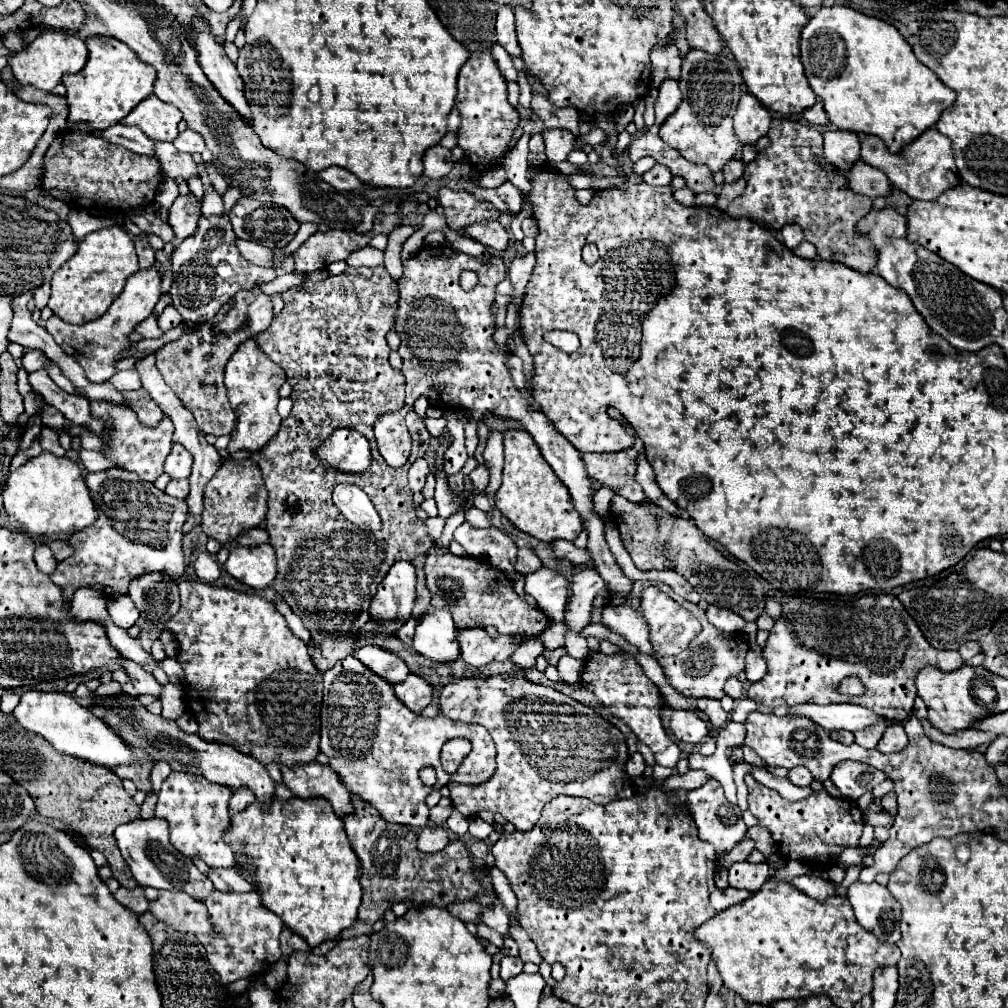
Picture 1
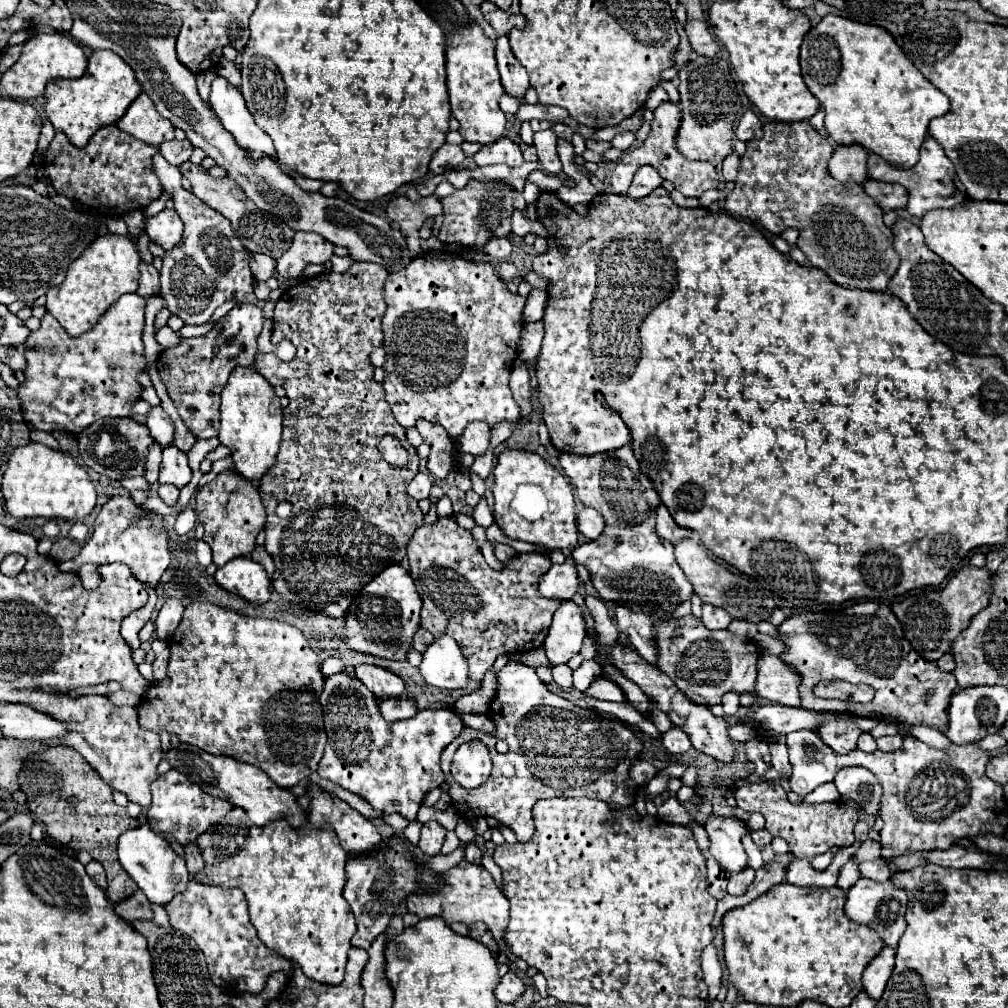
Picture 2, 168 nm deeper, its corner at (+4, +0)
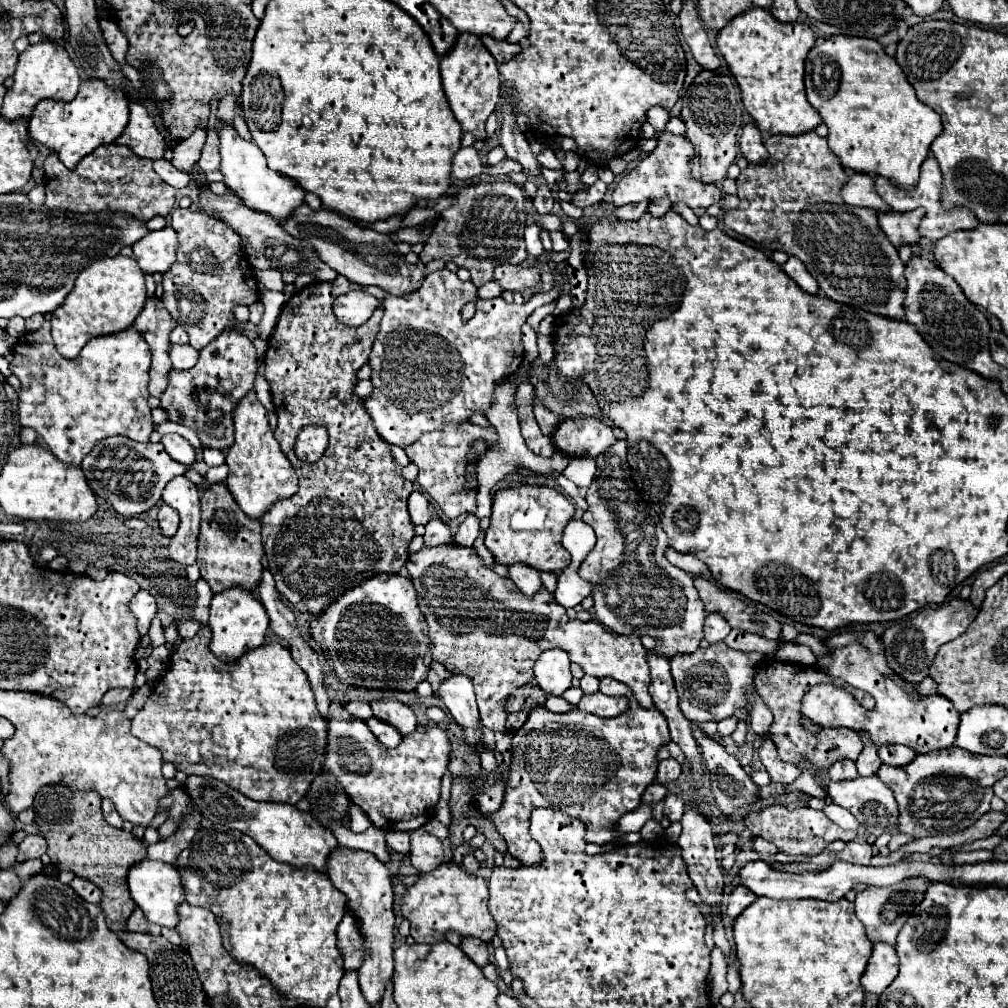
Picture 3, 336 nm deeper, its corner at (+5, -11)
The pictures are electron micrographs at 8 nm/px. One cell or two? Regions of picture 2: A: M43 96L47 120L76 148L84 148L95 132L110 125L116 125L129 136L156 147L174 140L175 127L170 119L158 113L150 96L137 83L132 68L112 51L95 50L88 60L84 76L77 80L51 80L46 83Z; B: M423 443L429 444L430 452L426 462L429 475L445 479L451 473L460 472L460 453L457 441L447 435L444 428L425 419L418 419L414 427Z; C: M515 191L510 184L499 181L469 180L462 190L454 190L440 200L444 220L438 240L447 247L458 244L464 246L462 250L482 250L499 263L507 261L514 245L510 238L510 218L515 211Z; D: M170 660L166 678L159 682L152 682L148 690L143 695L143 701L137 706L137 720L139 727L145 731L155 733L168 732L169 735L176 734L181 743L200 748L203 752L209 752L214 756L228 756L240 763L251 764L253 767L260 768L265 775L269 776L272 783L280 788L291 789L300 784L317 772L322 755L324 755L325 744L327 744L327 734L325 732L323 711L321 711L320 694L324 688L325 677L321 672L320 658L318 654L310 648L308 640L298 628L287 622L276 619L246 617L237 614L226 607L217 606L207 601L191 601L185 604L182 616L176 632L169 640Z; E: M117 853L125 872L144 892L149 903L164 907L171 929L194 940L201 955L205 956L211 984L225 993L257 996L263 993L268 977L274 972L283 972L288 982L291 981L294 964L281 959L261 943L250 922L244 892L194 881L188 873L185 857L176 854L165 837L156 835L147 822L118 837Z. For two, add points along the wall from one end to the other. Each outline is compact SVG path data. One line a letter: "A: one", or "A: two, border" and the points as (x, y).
A: two, border (142, 90), (123, 116), (114, 124)
B: one
C: two, border (509, 237), (498, 236), (492, 238), (483, 246), (482, 250)
D: one
E: two, border (191, 878), (183, 890), (165, 907)

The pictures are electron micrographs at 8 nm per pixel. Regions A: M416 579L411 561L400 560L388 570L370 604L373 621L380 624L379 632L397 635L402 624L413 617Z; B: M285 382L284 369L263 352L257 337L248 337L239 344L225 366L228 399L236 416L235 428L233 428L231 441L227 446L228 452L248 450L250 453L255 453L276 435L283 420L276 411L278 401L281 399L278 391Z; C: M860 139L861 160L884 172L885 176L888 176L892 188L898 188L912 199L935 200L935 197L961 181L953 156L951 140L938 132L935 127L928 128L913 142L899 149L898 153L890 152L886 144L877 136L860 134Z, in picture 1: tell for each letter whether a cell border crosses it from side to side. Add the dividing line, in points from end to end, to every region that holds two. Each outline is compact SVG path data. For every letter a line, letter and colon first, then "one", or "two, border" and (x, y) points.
A: one
B: one
C: one

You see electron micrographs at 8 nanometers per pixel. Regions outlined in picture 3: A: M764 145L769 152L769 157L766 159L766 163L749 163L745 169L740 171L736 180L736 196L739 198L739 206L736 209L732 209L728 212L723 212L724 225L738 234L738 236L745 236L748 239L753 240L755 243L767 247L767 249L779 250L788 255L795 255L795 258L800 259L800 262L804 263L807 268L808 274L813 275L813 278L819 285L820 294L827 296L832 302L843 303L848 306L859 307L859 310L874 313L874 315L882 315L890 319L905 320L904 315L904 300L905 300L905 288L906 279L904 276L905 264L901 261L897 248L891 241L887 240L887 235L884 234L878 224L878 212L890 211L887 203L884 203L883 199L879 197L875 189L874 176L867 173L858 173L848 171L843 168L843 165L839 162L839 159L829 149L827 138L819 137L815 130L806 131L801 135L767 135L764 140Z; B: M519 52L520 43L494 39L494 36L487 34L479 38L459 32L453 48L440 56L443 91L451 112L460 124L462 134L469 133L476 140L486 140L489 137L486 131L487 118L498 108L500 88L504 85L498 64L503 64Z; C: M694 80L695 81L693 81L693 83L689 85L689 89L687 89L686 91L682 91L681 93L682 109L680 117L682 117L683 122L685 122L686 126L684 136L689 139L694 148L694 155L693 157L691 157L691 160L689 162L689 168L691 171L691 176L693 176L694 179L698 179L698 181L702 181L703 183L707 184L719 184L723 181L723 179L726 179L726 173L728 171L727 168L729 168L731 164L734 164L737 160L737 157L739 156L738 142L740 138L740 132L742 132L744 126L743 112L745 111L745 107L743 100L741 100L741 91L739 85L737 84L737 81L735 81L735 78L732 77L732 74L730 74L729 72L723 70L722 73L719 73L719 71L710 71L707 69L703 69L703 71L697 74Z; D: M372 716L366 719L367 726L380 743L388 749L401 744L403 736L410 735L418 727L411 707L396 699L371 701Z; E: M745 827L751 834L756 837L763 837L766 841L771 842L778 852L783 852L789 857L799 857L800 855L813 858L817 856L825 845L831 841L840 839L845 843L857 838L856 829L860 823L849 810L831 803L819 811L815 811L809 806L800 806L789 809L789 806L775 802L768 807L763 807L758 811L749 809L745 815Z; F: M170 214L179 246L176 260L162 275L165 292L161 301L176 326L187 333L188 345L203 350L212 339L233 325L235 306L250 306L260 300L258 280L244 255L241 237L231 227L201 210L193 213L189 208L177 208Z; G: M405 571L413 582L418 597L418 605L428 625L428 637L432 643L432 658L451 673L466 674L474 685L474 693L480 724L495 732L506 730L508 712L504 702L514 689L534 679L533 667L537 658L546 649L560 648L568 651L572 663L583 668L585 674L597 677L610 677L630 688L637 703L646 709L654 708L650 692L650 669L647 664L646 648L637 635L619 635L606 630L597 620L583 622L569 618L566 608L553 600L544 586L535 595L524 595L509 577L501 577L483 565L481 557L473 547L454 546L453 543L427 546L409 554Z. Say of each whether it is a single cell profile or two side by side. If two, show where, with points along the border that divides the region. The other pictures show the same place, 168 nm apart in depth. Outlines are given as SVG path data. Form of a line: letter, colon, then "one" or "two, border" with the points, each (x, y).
A: two, border (849, 171), (846, 180), (839, 189), (840, 196), (849, 204), (866, 206), (877, 212)
B: two, border (480, 38), (482, 44), (497, 64)
C: one
D: two, border (372, 716), (389, 722), (402, 736)
E: two, border (822, 810), (833, 822), (843, 828), (854, 830)
F: one
G: one

